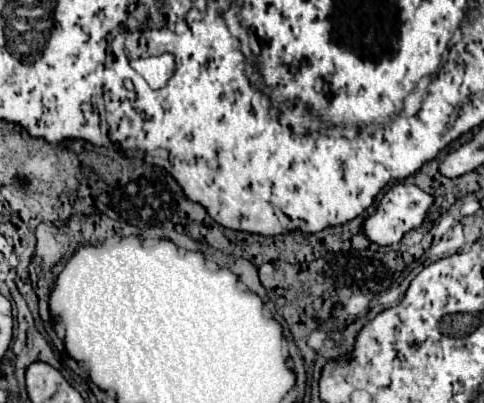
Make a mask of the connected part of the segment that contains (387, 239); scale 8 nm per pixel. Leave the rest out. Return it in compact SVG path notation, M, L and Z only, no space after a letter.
M402 182L402 184L396 184L388 190L388 194L384 194L380 206L376 208L376 212L364 222L364 232L366 236L380 244L380 246L390 246L390 244L396 244L402 240L402 236L410 230L416 230L422 226L424 218L426 218L426 212L430 210L430 206L434 204L434 196L428 196L426 192L422 192L420 188L414 188L412 184L408 182Z

